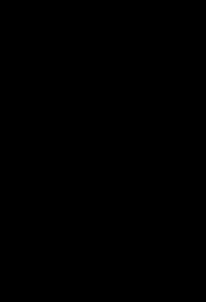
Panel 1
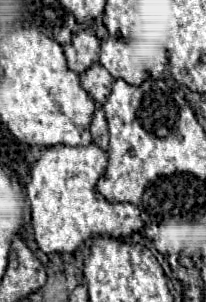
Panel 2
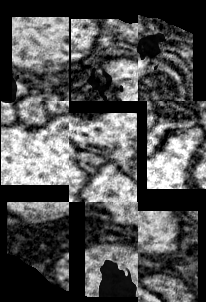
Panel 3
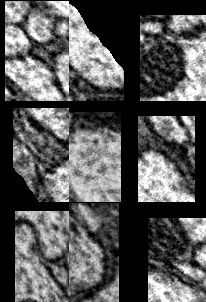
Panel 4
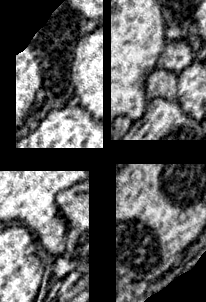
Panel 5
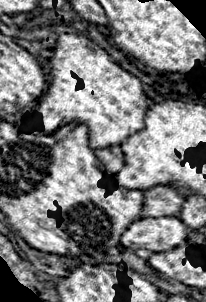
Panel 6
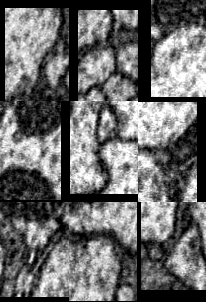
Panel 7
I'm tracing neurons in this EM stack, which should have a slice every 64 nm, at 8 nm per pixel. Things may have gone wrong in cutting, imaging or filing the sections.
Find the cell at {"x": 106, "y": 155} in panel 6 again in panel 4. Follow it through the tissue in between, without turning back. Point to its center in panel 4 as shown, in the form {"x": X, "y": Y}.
{"x": 59, "y": 271}

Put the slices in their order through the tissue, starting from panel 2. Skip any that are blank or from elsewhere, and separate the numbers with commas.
2, 7, 4, 5, 3, 6

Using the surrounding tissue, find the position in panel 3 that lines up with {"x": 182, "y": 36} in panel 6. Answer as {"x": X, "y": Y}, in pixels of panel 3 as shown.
{"x": 93, "y": 282}

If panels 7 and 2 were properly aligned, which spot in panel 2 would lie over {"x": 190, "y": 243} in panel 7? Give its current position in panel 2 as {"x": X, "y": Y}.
{"x": 18, "y": 255}

